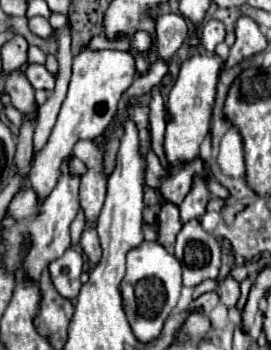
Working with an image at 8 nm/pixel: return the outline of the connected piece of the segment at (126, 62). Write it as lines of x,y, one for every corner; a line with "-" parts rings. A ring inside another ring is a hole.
81,50
73,58
73,74
67,98
61,106
57,124
53,126
47,144
39,152
35,152
33,168
29,174
29,184
33,192
39,196
39,202
47,200
47,196
53,192
61,176
61,166
73,154
73,146
77,144
77,140
89,140
89,138
93,140
99,134
103,134
103,130
111,124
117,112
117,104
123,92
131,86
133,78
135,78
135,60
129,52

